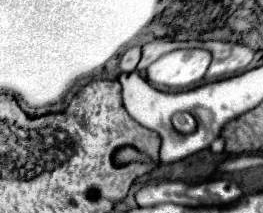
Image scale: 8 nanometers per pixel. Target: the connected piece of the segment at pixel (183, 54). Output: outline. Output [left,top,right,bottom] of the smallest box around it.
[148,49,210,89]

